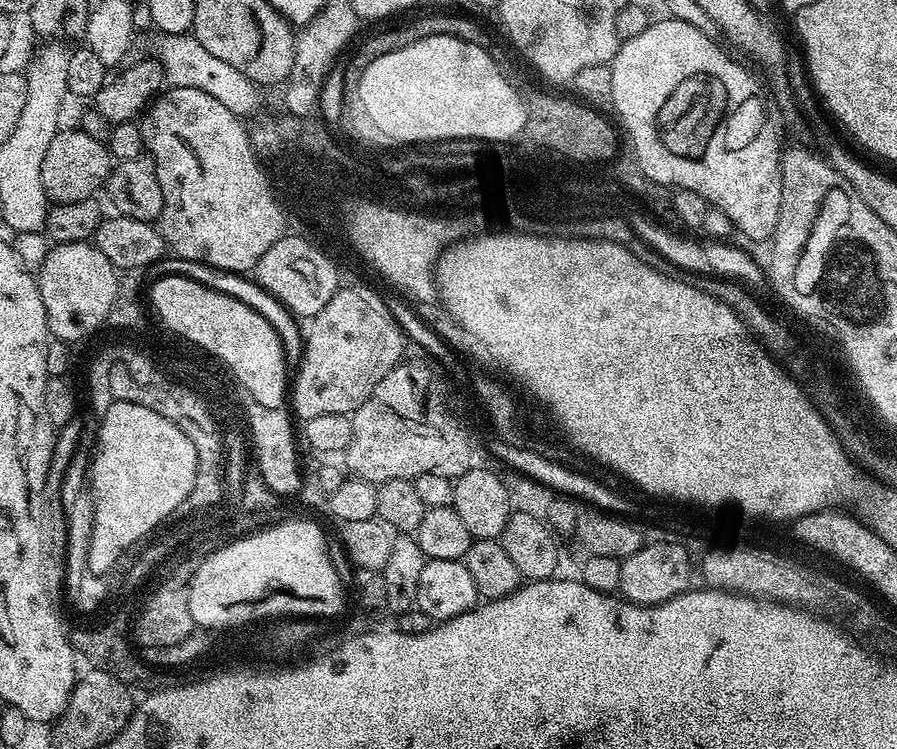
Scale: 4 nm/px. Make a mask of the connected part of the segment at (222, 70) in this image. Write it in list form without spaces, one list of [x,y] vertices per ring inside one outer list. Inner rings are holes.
[[[161,35],[159,39],[160,45],[157,46],[154,56],[164,67],[164,79],[171,87],[202,90],[218,98],[218,102],[222,102],[222,106],[226,106],[226,110],[234,114],[248,111],[252,108],[253,101],[257,101],[252,87],[240,76],[240,71],[227,66],[226,62],[222,62],[222,58],[217,58],[215,54],[210,54],[210,50],[206,50],[206,46],[202,46],[202,42],[198,42],[195,36]]]

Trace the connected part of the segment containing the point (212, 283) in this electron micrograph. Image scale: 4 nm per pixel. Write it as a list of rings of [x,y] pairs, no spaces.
[[[165,254],[159,260],[155,260],[149,268],[143,269],[142,276],[145,276],[145,281],[148,282],[179,276],[190,278],[190,282],[198,282],[218,294],[226,294],[226,298],[234,298],[234,302],[242,302],[242,306],[250,306],[254,314],[262,314],[262,318],[266,318],[266,322],[270,322],[270,326],[274,326],[274,330],[280,335],[280,340],[284,343],[284,367],[292,374],[299,370],[300,360],[304,357],[304,334],[299,332],[296,325],[297,317],[293,316],[283,304],[279,304],[261,284],[257,284],[251,275],[227,272],[197,260],[184,260],[175,254]]]

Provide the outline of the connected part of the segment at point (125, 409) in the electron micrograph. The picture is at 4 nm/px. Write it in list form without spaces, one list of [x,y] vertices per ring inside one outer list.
[[[113,400],[100,419],[100,433],[96,436],[96,456],[90,460],[90,491],[94,506],[94,564],[106,566],[127,545],[129,539],[135,539],[148,525],[160,521],[165,510],[176,504],[177,498],[186,491],[186,485],[192,484],[192,466],[196,461],[194,442],[170,418],[138,406],[134,402]]]

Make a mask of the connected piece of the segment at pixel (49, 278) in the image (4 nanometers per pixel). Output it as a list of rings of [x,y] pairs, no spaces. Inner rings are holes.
[[[95,243],[57,244],[49,247],[46,262],[42,262],[38,273],[38,283],[42,306],[46,306],[51,339],[75,342],[75,340],[86,339],[91,332],[96,332],[99,328],[103,329],[104,312],[108,312],[108,308],[112,305],[112,291],[118,287],[116,276],[118,276],[118,269],[112,265],[110,258],[106,258],[106,254],[102,254],[102,250],[96,248]]]

